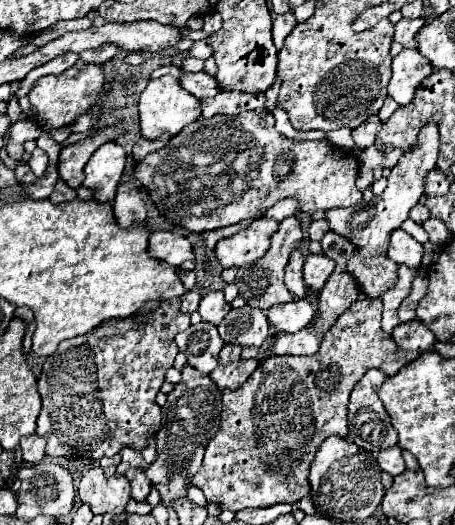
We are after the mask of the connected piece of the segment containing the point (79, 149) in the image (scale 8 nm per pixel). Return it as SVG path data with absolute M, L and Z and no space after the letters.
M116 124L116 126L108 126L106 130L96 128L88 138L78 140L76 144L70 144L66 148L62 148L60 152L60 162L58 162L58 172L62 176L62 180L72 186L78 188L84 180L84 166L90 160L90 156L106 142L114 142L118 138L122 138L126 134L124 124Z

